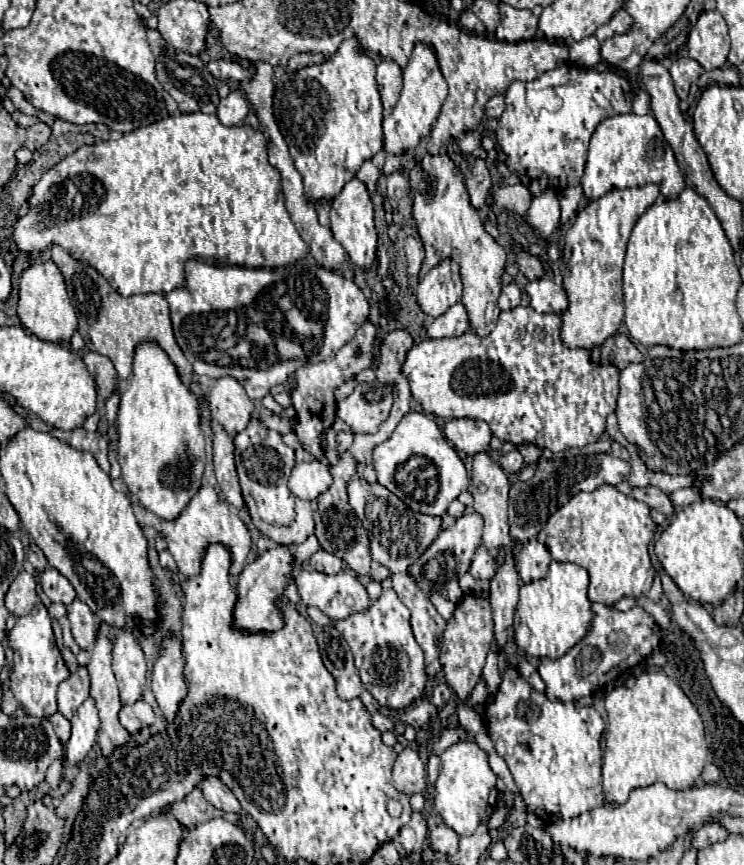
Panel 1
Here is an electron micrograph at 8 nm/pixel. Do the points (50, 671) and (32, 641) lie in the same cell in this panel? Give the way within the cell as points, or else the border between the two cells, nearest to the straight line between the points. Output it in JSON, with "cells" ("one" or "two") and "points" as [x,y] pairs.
{"cells":"one","points":[[49,661]]}

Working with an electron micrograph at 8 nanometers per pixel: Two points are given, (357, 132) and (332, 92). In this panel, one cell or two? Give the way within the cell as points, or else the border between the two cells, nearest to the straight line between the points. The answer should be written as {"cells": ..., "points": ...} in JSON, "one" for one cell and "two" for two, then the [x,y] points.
{"cells":"one","points":[[338,116]]}

